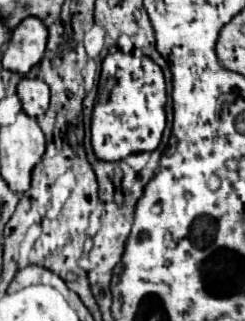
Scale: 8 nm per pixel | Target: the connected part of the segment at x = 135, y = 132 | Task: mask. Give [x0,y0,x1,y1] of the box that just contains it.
[91,51,165,161]

